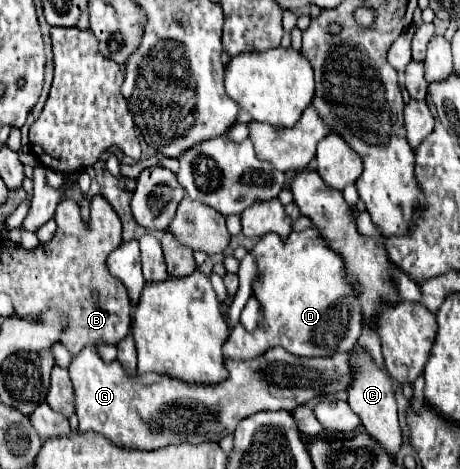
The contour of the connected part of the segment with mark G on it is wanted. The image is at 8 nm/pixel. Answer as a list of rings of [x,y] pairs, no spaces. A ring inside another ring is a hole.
[[[85,346],[71,362],[69,366],[69,376],[73,382],[75,390],[75,414],[79,418],[79,432],[97,432],[105,438],[109,438],[111,444],[121,442],[123,448],[133,448],[133,450],[149,450],[149,446],[169,446],[169,430],[153,442],[153,422],[157,422],[157,414],[165,410],[165,406],[185,406],[185,410],[205,410],[205,422],[193,430],[193,434],[185,434],[185,442],[203,442],[203,440],[215,440],[219,442],[223,436],[235,432],[235,426],[261,410],[293,410],[299,404],[307,404],[311,398],[329,394],[329,392],[339,392],[347,388],[349,382],[349,352],[345,354],[335,354],[333,358],[299,358],[289,352],[285,352],[281,346],[267,350],[265,354],[259,354],[253,360],[225,360],[225,368],[229,376],[223,382],[217,384],[189,384],[171,376],[163,374],[145,374],[145,376],[131,376],[125,372],[119,360],[113,362],[103,362],[95,346]]]

